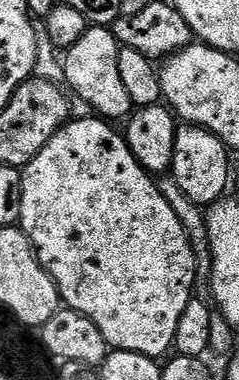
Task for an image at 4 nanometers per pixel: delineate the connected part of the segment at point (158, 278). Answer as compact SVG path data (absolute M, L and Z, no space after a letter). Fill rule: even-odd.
M99 116L88 118L77 118L61 126L57 134L52 137L30 160L28 165L23 167L20 179L22 188L20 189L20 220L19 227L24 235L32 241L32 249L36 252L36 259L44 270L54 280L54 284L60 293L60 301L69 310L77 310L82 316L86 316L102 332L102 336L108 341L112 350L129 350L138 352L147 358L157 360L163 359L163 354L173 349L175 333L178 330L179 321L186 311L188 302L193 301L196 289L196 260L195 254L191 250L190 240L187 232L184 231L182 221L167 204L166 199L159 192L157 179L138 164L138 160L130 152L127 137L115 130L115 125L109 124Z

